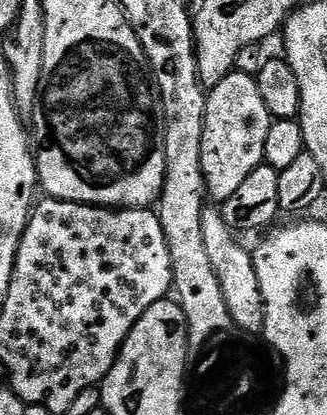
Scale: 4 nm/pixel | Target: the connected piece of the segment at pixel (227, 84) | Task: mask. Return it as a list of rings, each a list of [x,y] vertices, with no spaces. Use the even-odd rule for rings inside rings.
[[[229,73],[206,94],[204,115],[204,143],[202,144],[202,171],[206,180],[206,193],[221,203],[232,199],[244,184],[244,179],[265,162],[264,139],[268,139],[271,123],[268,107],[260,96],[260,87],[251,74]]]

